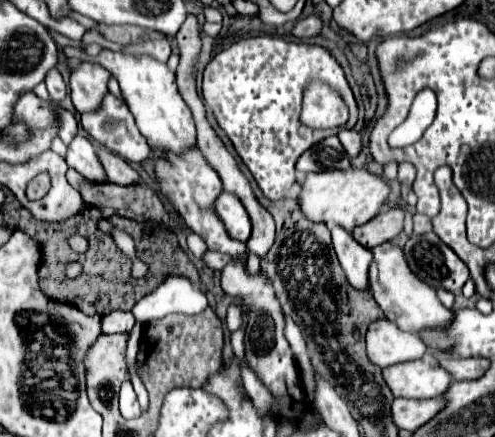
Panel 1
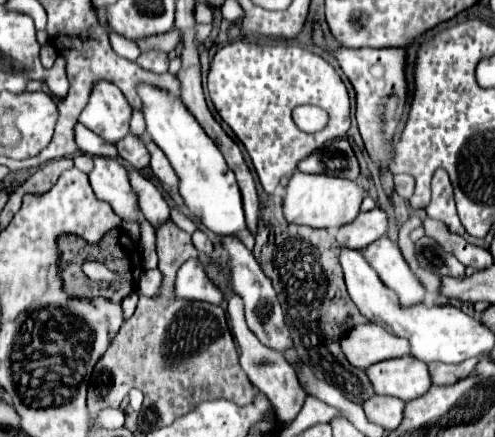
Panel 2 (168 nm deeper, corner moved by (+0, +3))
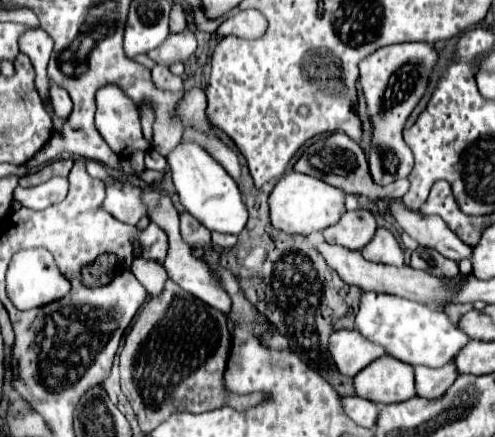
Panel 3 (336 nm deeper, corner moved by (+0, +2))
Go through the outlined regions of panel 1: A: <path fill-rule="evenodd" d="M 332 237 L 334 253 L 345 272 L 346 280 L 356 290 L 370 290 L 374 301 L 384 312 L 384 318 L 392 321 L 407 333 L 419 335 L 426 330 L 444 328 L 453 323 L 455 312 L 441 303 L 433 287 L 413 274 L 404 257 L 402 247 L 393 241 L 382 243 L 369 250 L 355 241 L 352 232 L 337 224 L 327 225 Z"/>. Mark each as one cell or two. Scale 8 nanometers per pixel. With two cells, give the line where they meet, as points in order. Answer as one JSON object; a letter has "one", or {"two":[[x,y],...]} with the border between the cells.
{"A":{"two":[[371,250],[371,260],[367,267],[368,288]]}}

